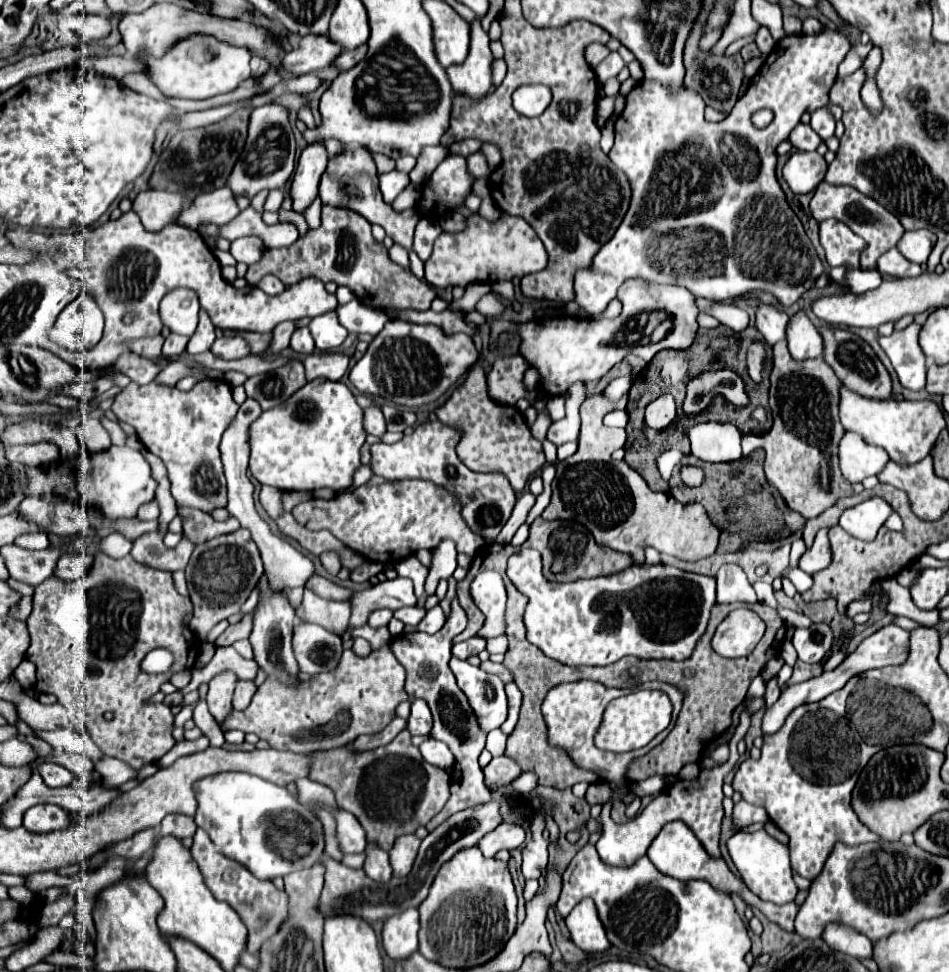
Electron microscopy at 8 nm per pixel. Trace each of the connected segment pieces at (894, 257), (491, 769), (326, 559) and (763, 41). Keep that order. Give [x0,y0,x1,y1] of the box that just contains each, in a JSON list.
[[878,247,922,277],[486,756,522,785],[320,553,340,575],[756,29,772,55]]

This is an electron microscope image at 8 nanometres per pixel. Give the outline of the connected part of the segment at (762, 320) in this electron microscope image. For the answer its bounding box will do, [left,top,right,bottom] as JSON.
[756,303,788,345]

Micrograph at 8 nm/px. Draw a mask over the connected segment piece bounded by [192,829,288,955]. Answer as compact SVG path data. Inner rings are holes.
M198 829L194 835L194 845L192 845L192 857L198 863L198 869L202 871L206 887L212 891L212 895L218 901L226 901L244 921L248 929L248 941L246 941L246 951L248 953L258 953L260 945L270 939L272 935L278 933L278 927L286 921L288 917L288 897L284 891L276 889L270 881L256 879L244 865L238 861L232 861L220 853L214 851L214 843L206 835L206 831Z

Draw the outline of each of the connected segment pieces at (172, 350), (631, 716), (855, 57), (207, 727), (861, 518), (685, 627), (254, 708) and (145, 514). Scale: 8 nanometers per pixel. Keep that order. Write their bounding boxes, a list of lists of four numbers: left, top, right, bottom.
[[162,333,188,355],[596,691,672,753],[838,43,872,77],[194,701,225,747],[840,497,892,541],[508,549,716,665],[226,645,408,753],[138,501,160,521]]

